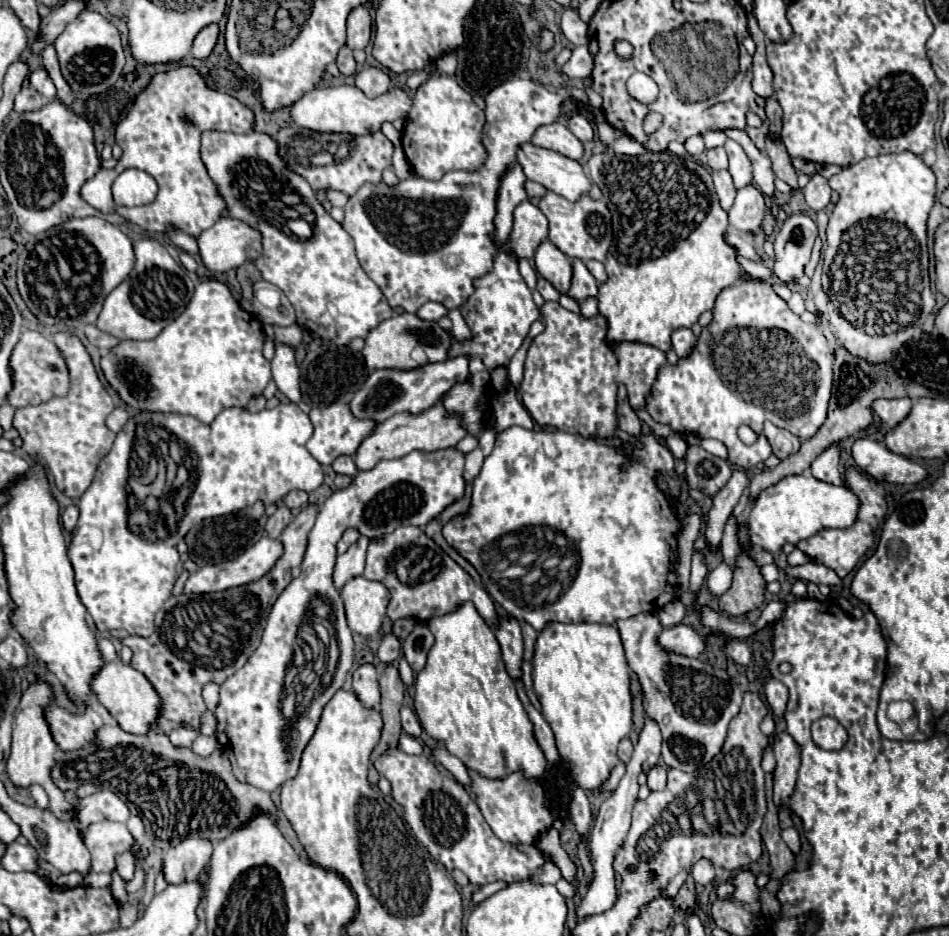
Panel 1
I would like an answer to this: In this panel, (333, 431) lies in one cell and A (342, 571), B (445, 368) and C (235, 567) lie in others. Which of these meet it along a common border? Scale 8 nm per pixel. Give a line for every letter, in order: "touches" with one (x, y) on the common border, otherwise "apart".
A: apart
B: touches (355, 415)
C: apart

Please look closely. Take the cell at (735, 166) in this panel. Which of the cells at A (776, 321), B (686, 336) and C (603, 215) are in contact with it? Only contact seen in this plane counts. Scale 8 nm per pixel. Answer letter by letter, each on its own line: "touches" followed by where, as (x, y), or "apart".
A: apart
B: apart
C: apart

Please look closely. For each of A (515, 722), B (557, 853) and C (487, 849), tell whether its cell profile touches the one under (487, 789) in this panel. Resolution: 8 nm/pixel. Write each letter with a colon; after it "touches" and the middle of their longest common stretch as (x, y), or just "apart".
A: touches (505, 776)
B: touches (541, 835)
C: touches (490, 825)

